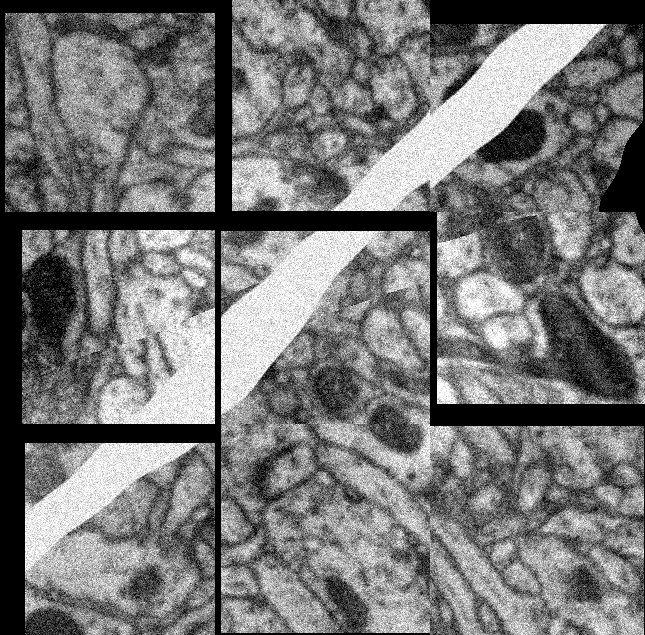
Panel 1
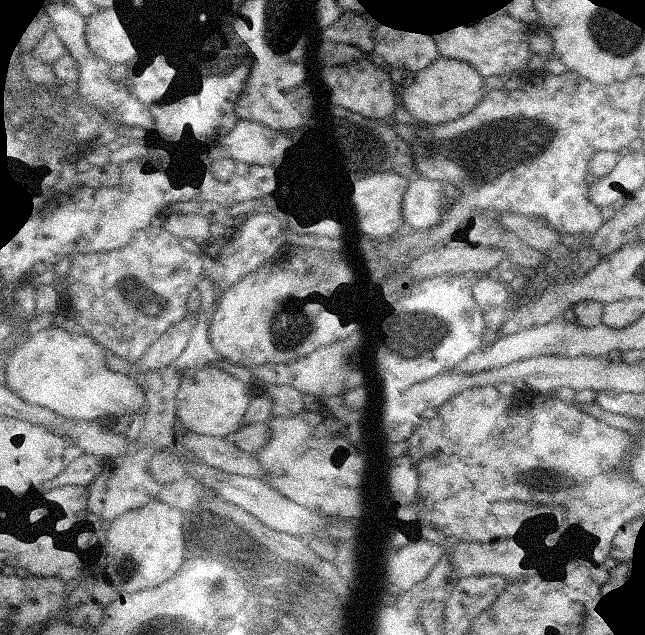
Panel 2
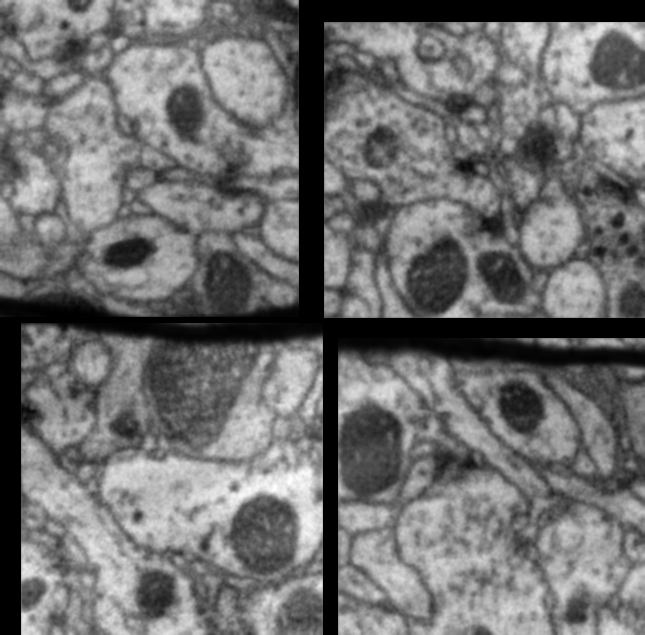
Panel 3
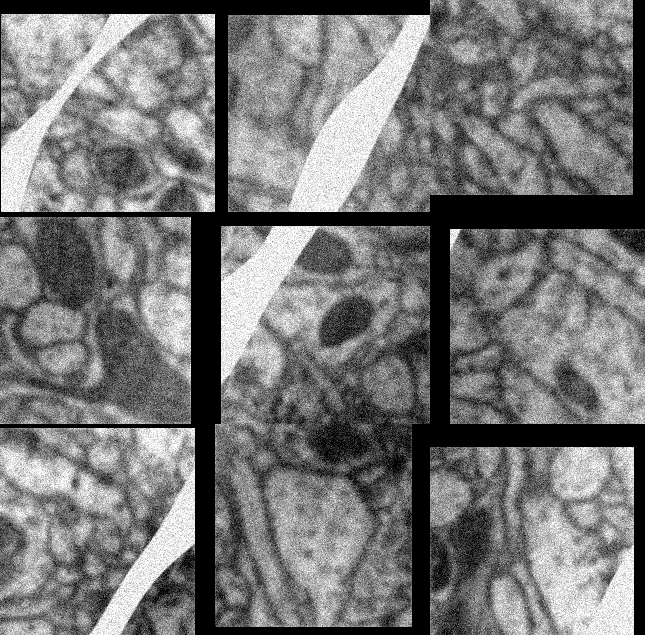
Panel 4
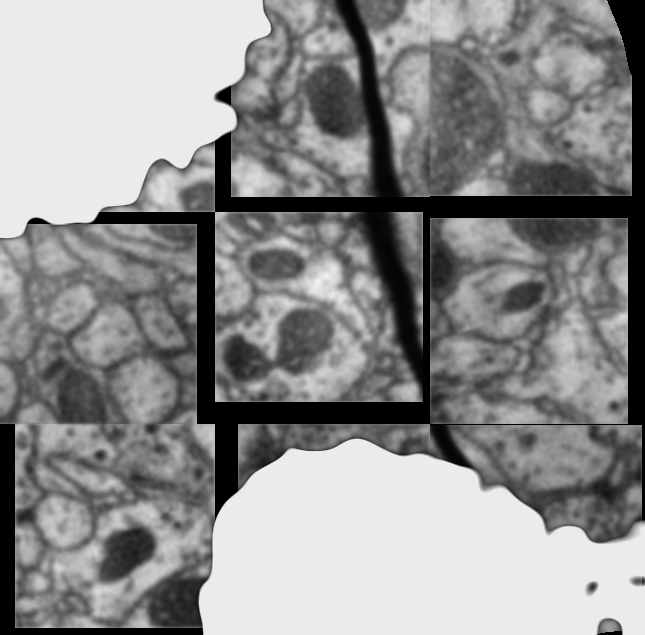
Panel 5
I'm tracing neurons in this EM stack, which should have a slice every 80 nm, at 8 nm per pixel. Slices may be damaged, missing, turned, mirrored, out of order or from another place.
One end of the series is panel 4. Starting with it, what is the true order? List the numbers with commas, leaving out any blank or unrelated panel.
4, 1, 2, 5, 3

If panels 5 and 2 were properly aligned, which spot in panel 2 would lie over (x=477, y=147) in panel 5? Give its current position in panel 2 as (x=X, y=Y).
(x=261, y=634)

